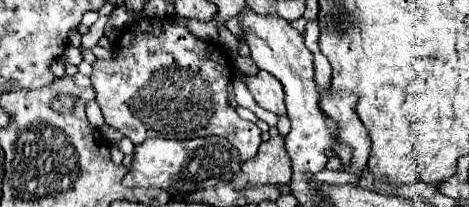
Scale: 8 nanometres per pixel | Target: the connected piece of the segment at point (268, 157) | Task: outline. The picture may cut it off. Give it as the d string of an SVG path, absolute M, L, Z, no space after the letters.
M274 136L260 144L254 158L242 164L240 172L234 174L234 188L242 190L252 184L288 184L290 182L290 158L284 150L284 136Z

